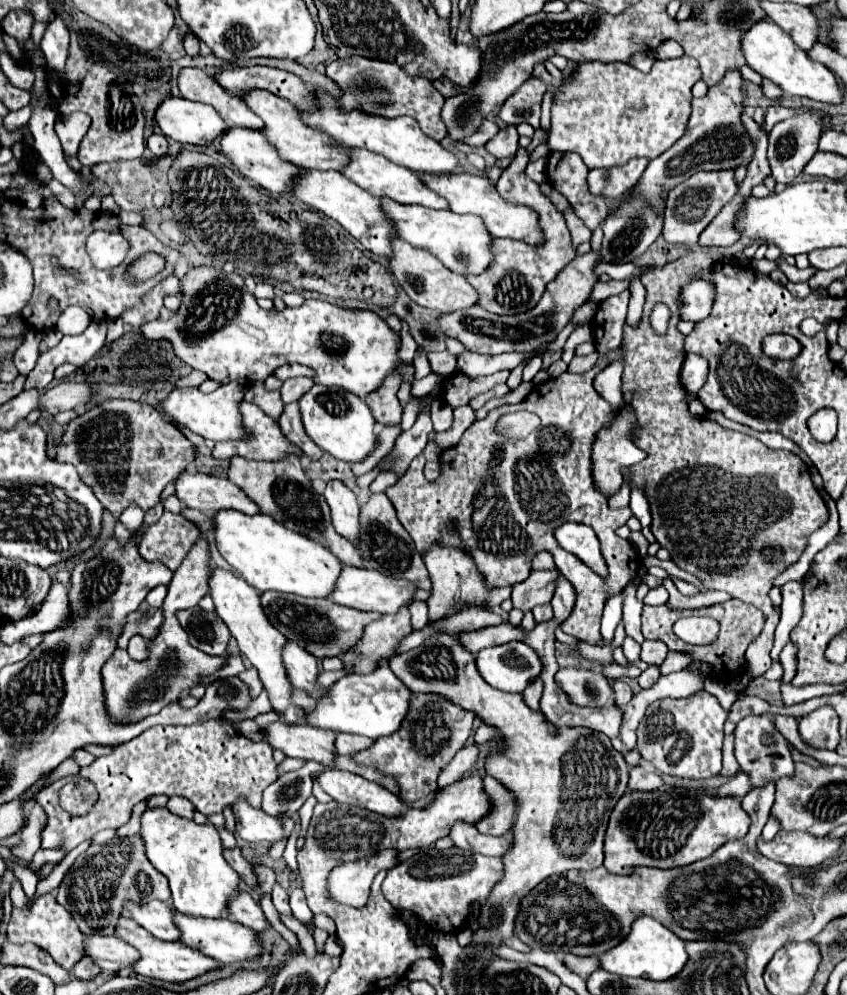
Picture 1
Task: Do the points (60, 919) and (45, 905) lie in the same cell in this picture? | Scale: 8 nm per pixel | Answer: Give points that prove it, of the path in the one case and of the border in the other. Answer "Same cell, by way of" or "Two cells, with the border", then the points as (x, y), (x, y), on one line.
Same cell, by way of (48, 914)

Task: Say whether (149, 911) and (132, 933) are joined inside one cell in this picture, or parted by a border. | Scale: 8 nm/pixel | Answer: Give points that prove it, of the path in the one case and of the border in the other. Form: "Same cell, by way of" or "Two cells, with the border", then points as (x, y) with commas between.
Two cells, with the border (123, 914), (133, 918), (142, 928), (145, 928), (152, 936), (160, 940), (179, 941)

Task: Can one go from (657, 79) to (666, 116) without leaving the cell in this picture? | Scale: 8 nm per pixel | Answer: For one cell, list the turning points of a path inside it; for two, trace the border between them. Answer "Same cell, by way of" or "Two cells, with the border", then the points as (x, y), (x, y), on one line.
Same cell, by way of (660, 101)

